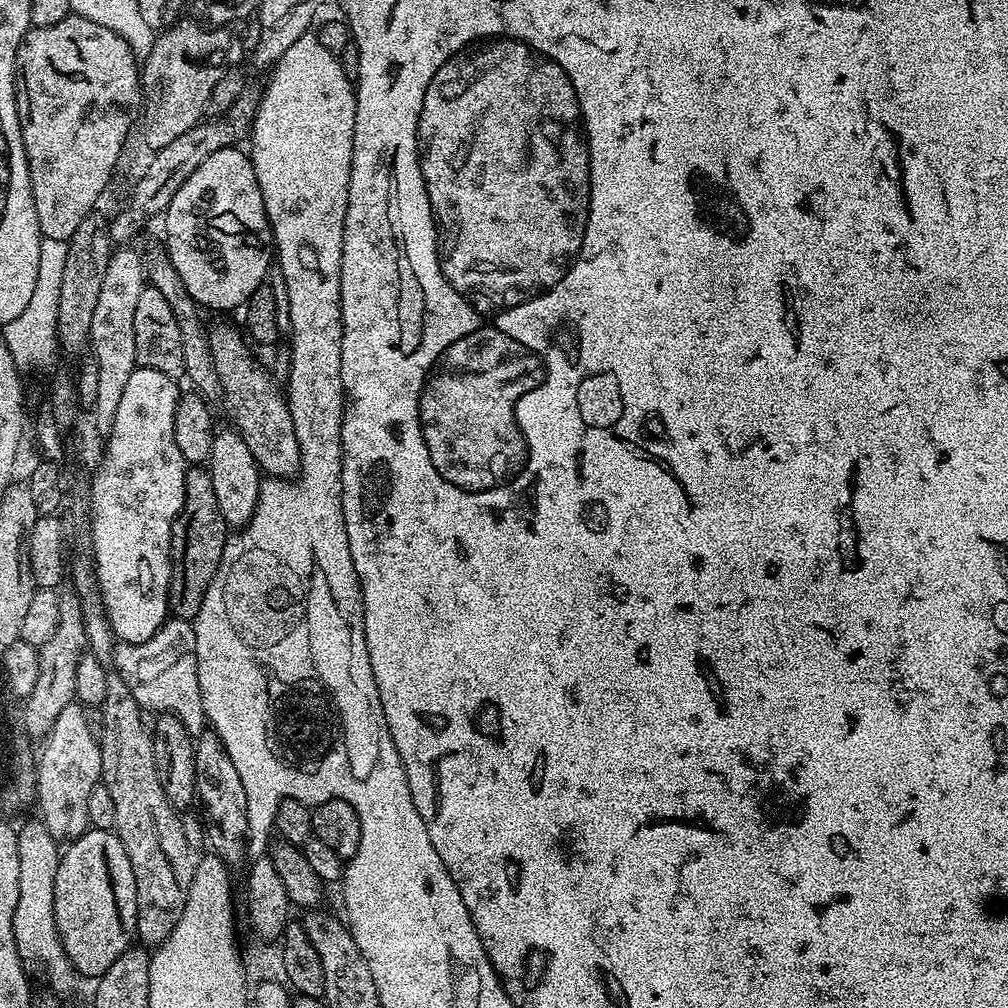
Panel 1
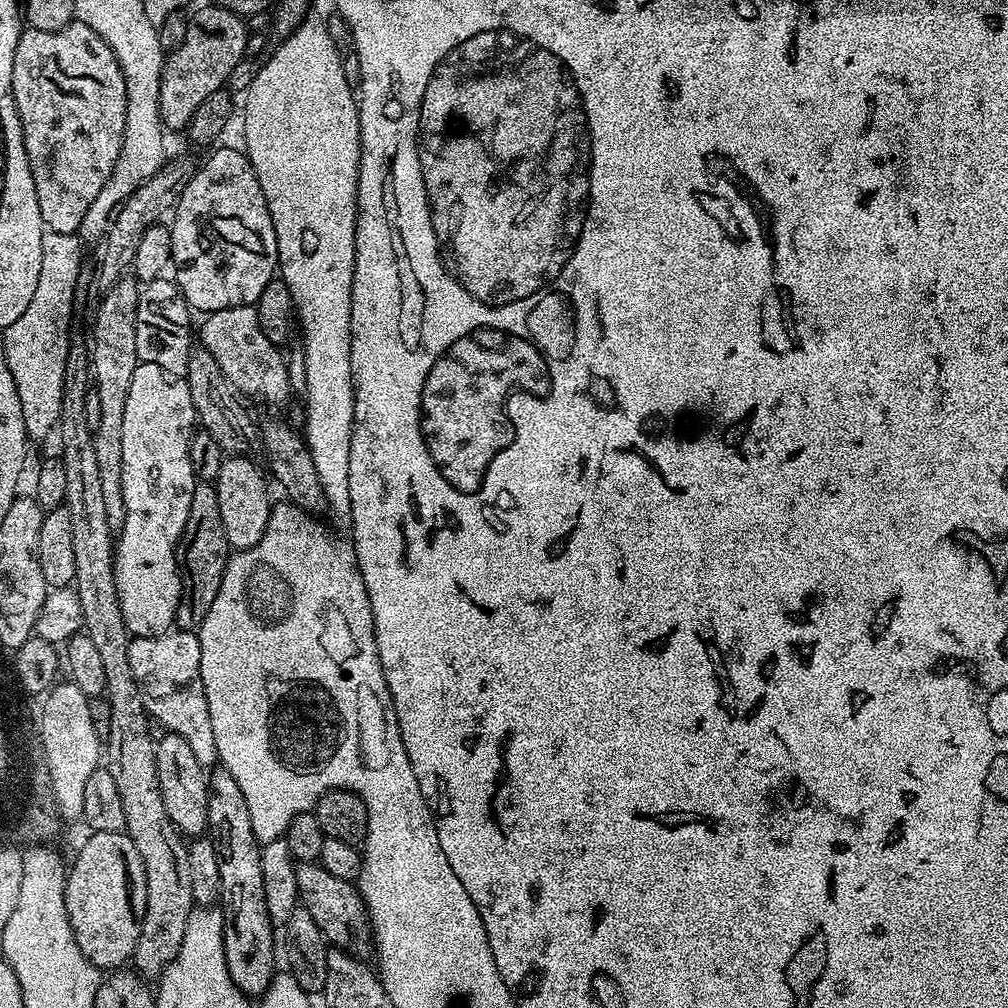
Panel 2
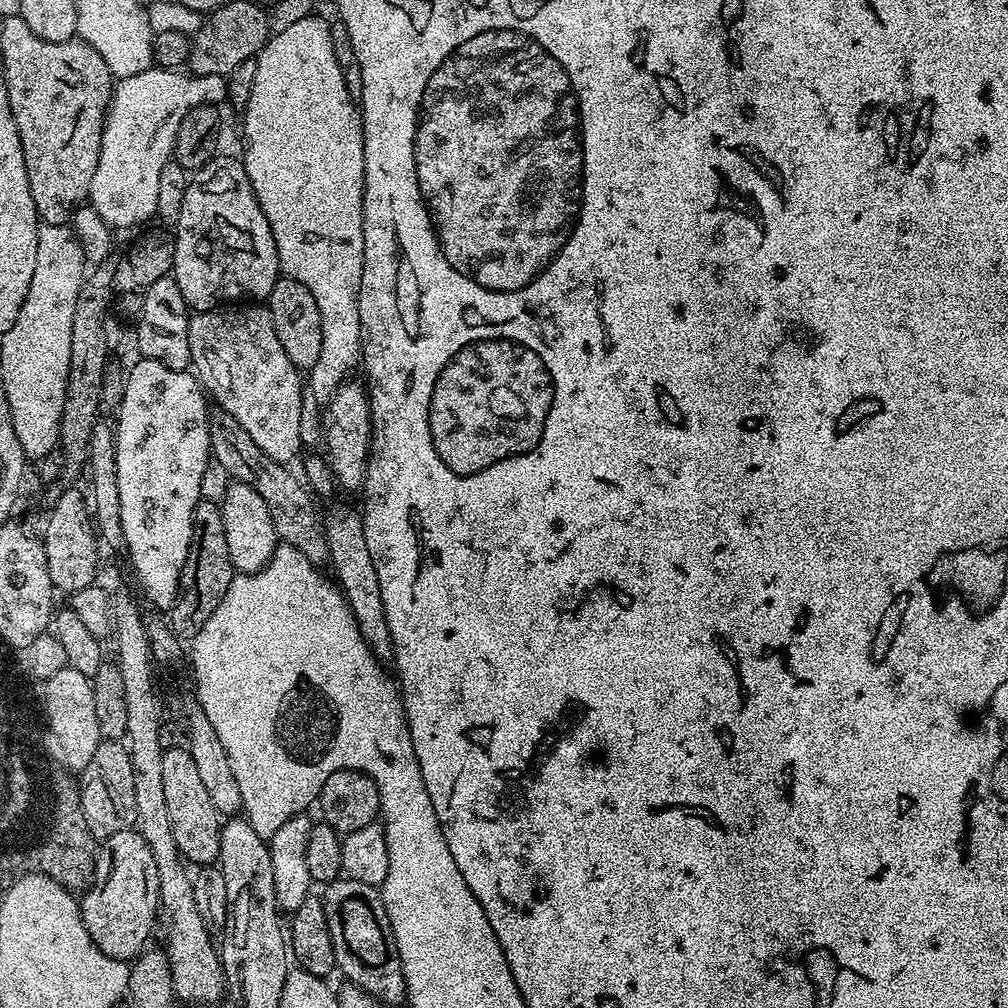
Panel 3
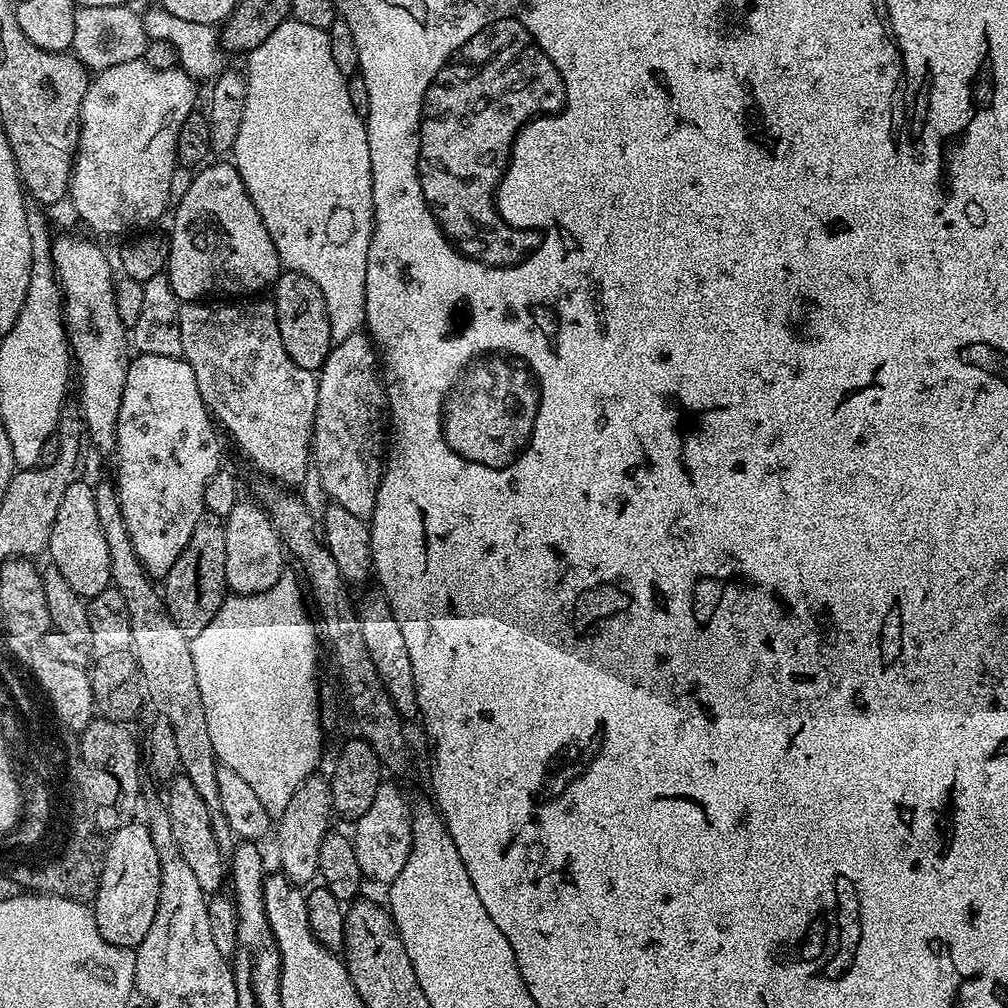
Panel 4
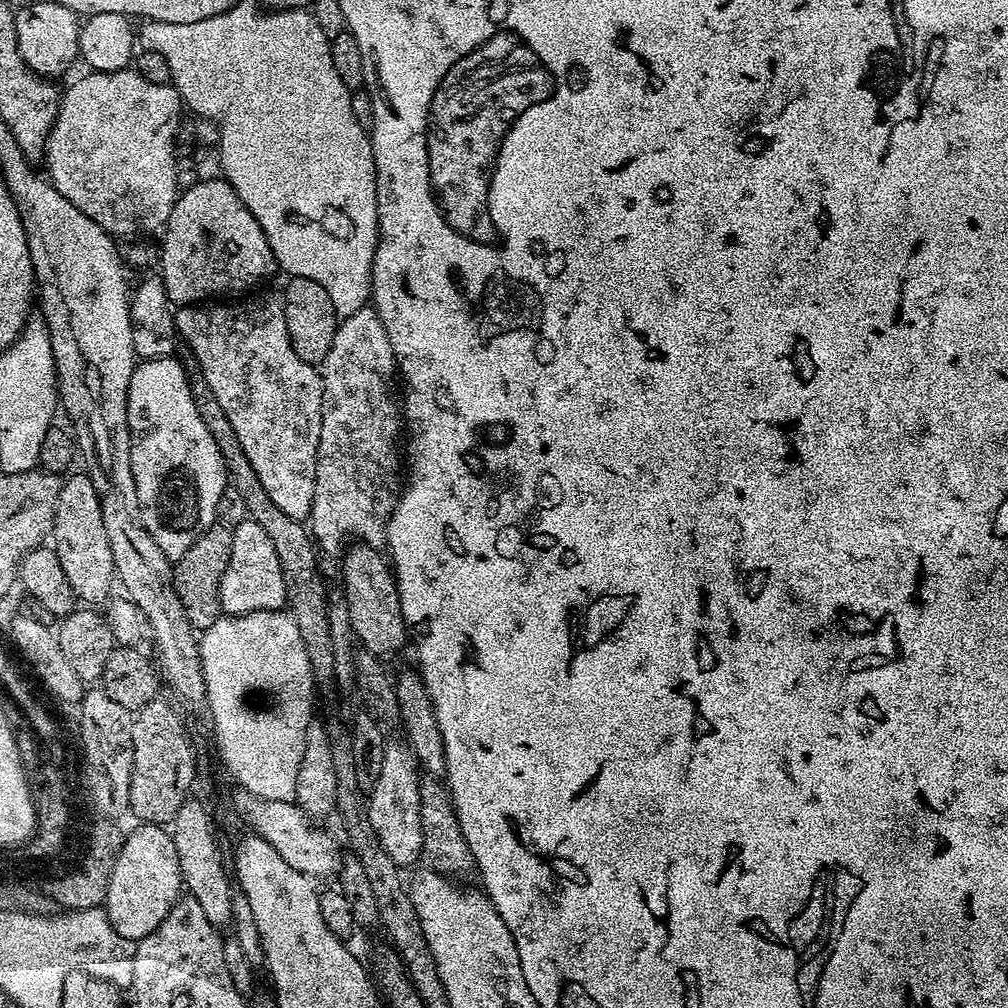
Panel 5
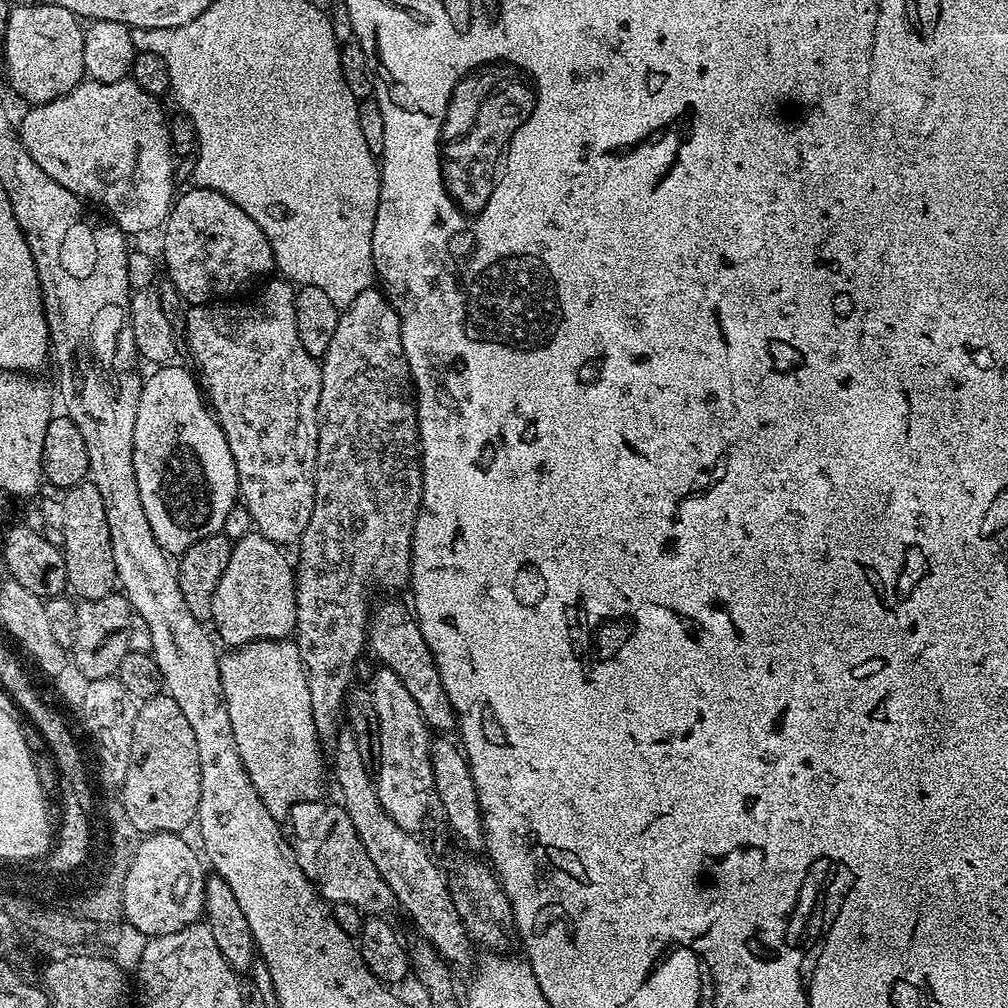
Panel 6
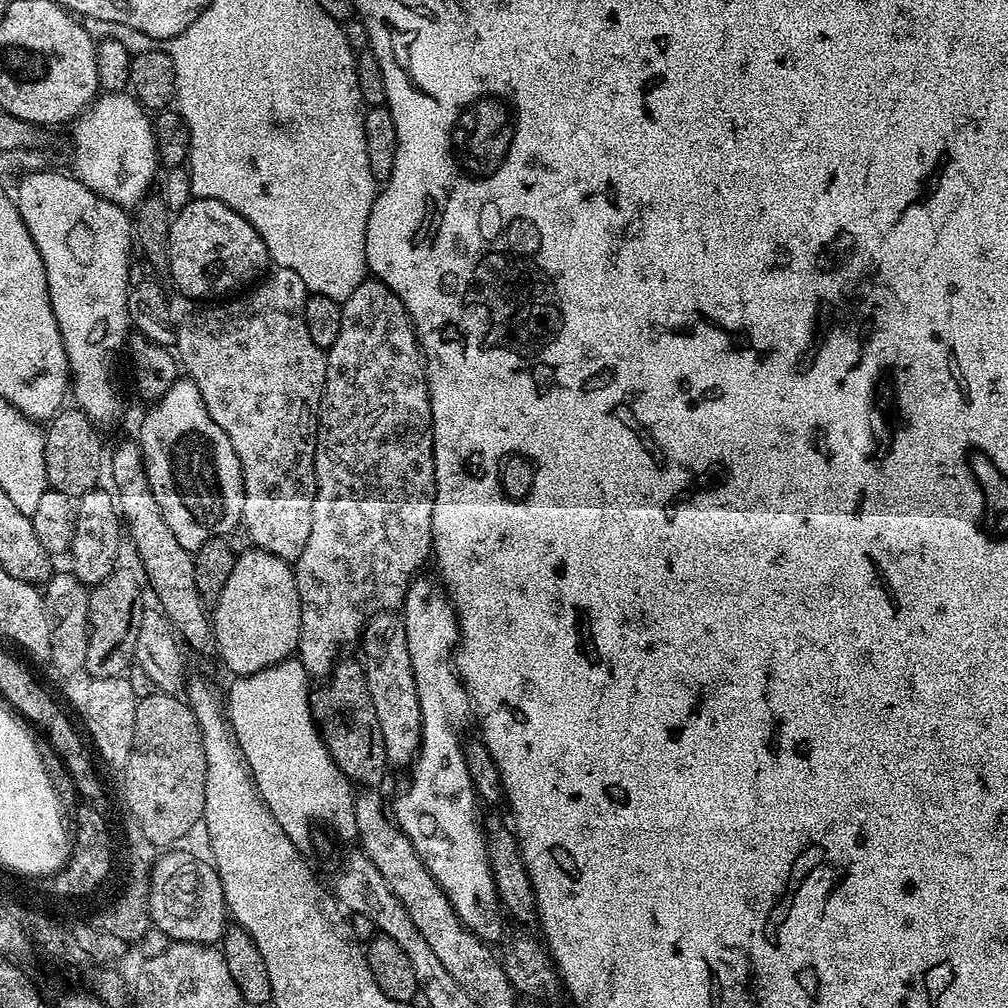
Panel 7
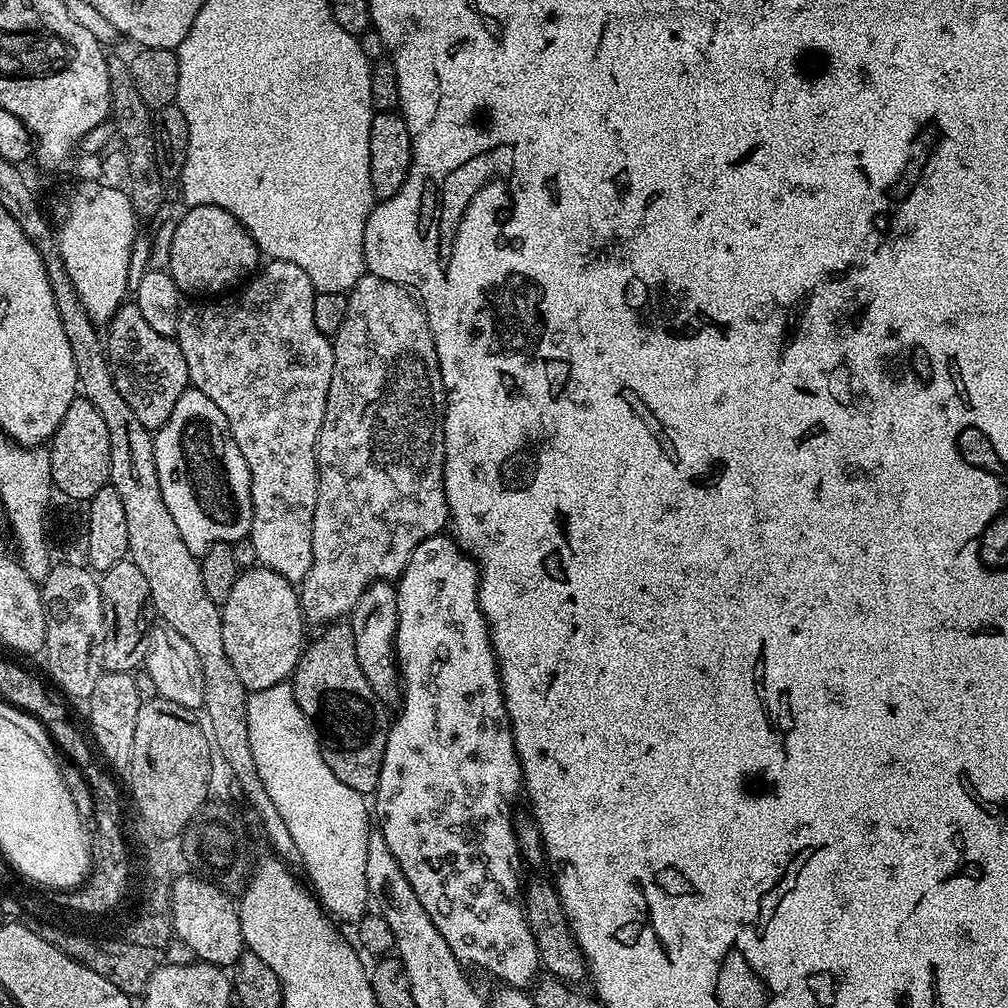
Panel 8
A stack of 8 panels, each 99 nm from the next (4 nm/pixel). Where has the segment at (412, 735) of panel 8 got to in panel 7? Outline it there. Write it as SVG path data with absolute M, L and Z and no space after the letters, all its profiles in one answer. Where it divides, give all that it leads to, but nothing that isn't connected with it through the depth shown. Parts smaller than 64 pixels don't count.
M417 575L412 581L402 609L410 662L414 666L414 682L422 710L420 751L416 753L410 764L412 781L408 784L408 792L397 794L396 805L393 808L391 805L390 812L401 834L410 840L418 858L433 876L434 882L445 892L450 906L456 911L457 918L469 932L485 942L493 942L492 940L498 939L503 934L506 916L502 911L500 895L494 886L492 867L488 861L488 837L484 834L482 815L480 816L482 808L478 803L476 790L463 758L463 743L460 735L463 734L464 727L468 724L468 716L470 720L474 709L454 663L454 653L460 642L460 622L441 581L436 578L431 580L424 575Z

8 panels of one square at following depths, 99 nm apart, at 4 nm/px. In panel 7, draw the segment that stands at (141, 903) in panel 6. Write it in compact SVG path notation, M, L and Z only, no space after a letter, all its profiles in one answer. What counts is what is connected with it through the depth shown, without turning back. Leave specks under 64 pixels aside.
M168 856L156 868L152 899L151 923L162 930L169 941L213 946L223 941L224 929L230 924L230 913L222 894L220 875L211 863L194 856Z

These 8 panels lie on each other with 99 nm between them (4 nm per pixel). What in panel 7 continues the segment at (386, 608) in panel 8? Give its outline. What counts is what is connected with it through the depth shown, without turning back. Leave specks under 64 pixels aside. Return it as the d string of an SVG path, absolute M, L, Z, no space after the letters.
M379 612L377 616L371 616L368 625L364 627L364 633L360 635L359 648L364 655L364 677L370 690L370 702L374 702L374 714L378 714L378 730L382 730L388 764L407 765L420 751L422 710L418 702L414 666L410 662L403 619L396 612Z

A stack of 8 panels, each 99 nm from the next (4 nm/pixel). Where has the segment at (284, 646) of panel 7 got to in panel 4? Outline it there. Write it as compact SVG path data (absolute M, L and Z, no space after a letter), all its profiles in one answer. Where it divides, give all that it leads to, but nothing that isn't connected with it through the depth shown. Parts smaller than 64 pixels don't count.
M244 498L234 506L234 510L230 510L228 516L223 517L223 522L226 530L226 582L229 589L238 596L249 596L258 594L262 590L270 590L270 586L274 586L274 582L278 582L278 578L286 572L284 568L285 547L281 544L280 536L270 516L259 503L251 504L248 498Z

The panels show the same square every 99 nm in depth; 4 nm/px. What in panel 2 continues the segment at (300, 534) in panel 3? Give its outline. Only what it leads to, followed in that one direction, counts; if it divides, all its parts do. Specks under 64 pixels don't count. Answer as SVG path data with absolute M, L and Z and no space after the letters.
M203 346L193 349L185 380L190 386L191 401L194 402L201 429L214 438L222 452L229 455L247 455L252 444L257 443L257 425L254 426L249 414L240 404L238 400L240 398L222 374L221 367L218 366L214 356Z

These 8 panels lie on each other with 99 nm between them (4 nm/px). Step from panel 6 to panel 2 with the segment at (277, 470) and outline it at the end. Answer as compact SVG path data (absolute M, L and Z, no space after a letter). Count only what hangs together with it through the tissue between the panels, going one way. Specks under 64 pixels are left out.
M234 306L226 310L207 313L203 317L204 325L199 325L199 343L214 356L222 374L228 379L229 384L237 393L245 392L248 396L261 396L268 404L284 404L288 400L288 368L280 357L281 349L262 334L262 326L258 322L258 314L252 306Z

